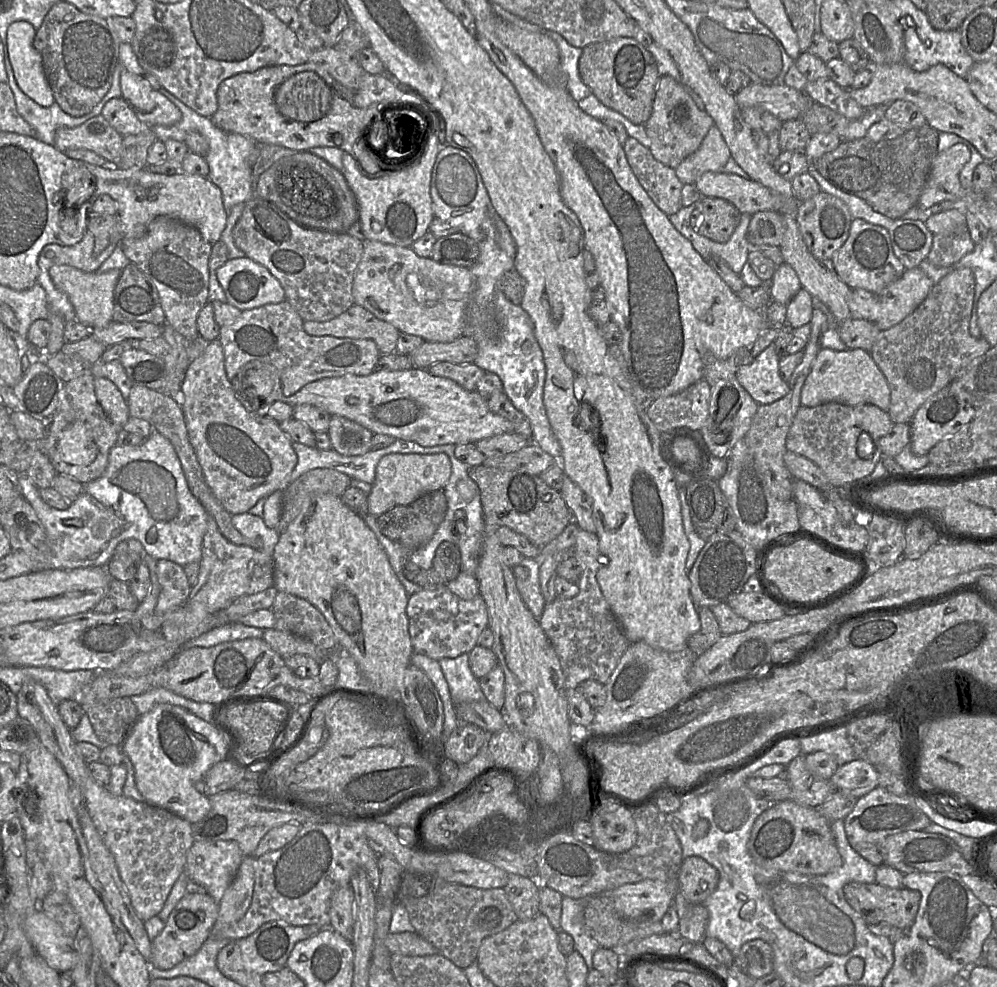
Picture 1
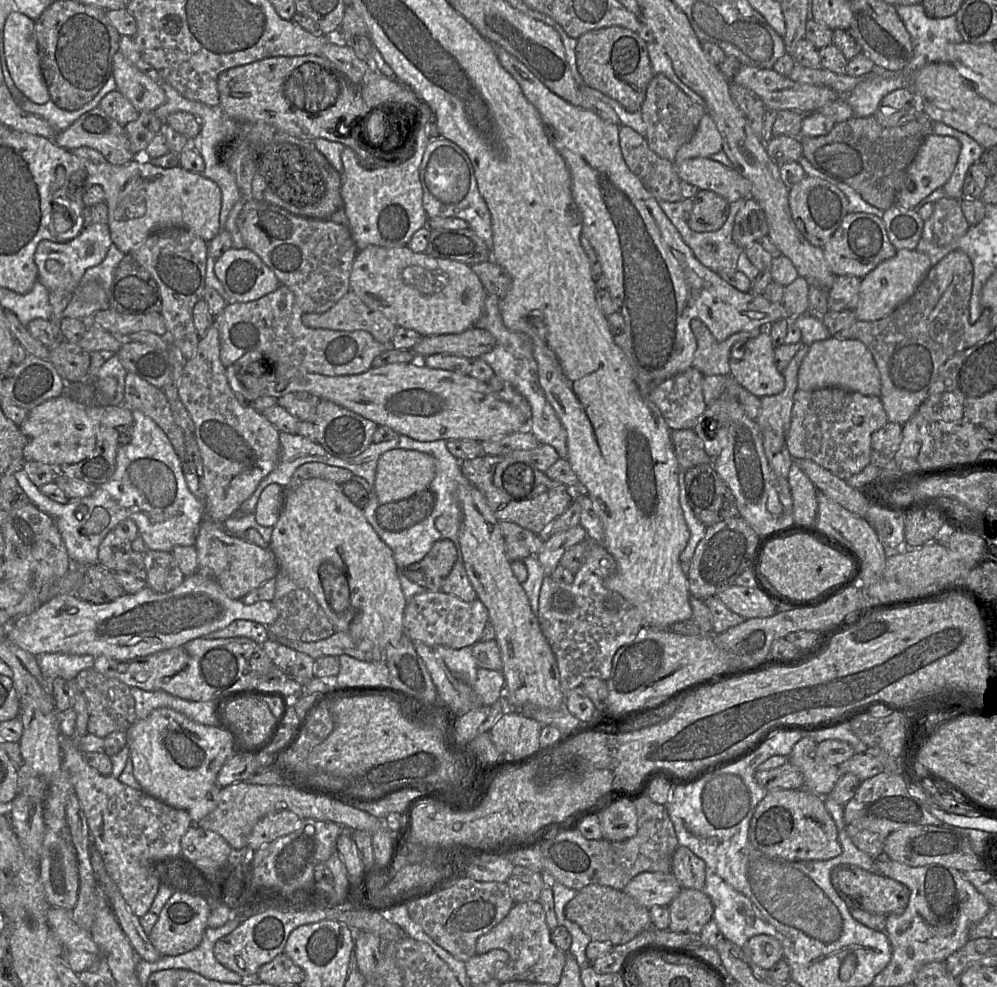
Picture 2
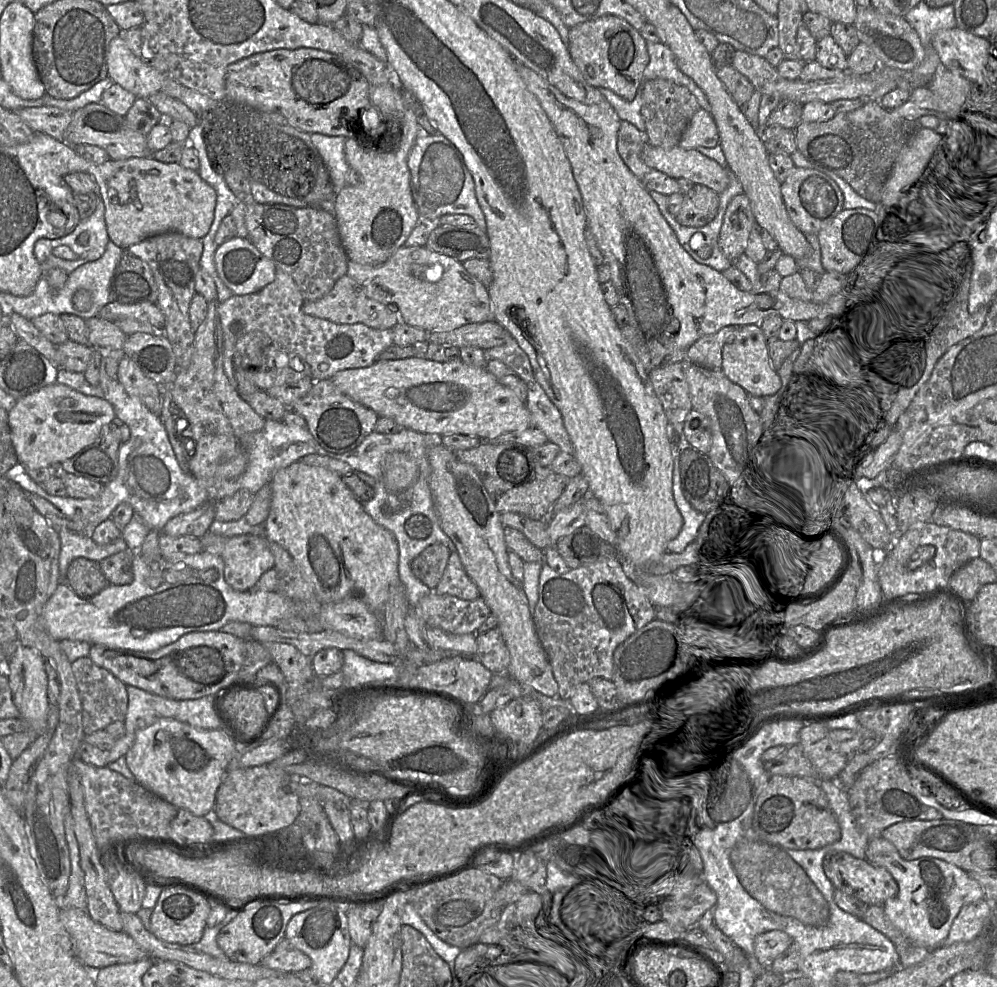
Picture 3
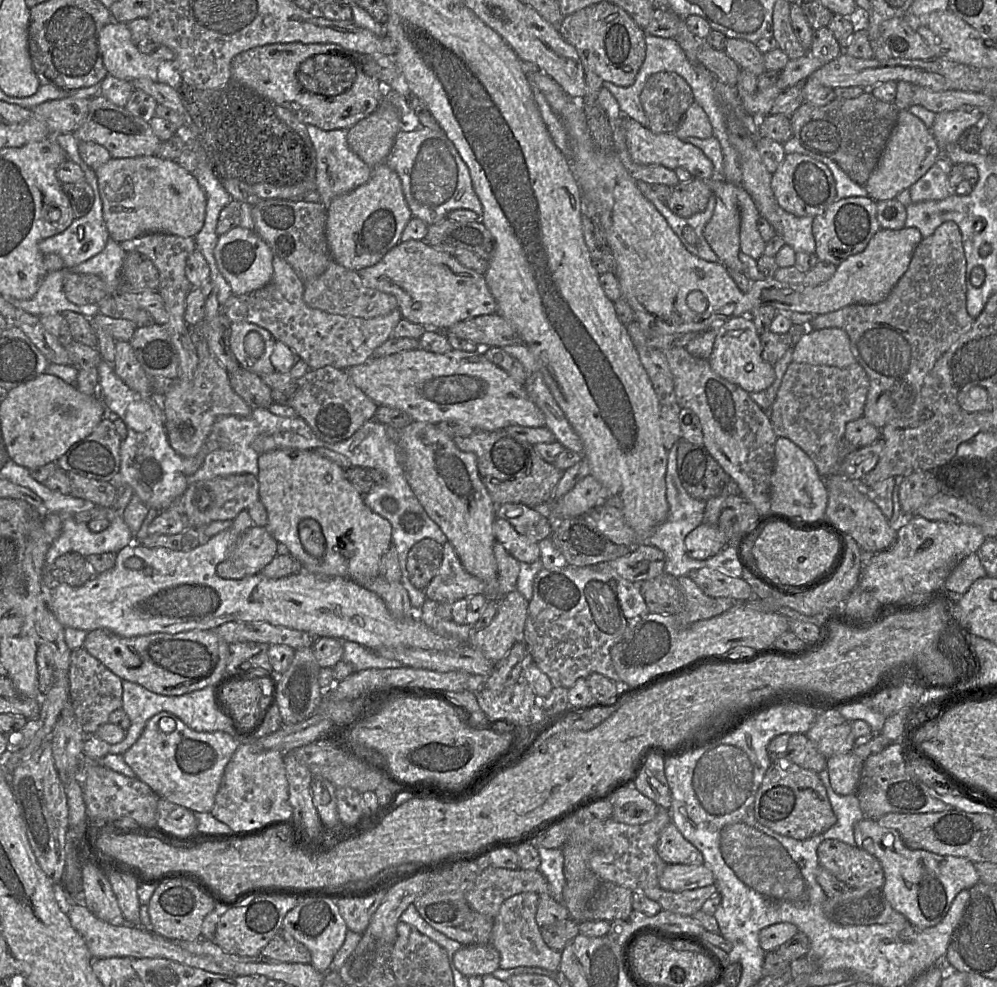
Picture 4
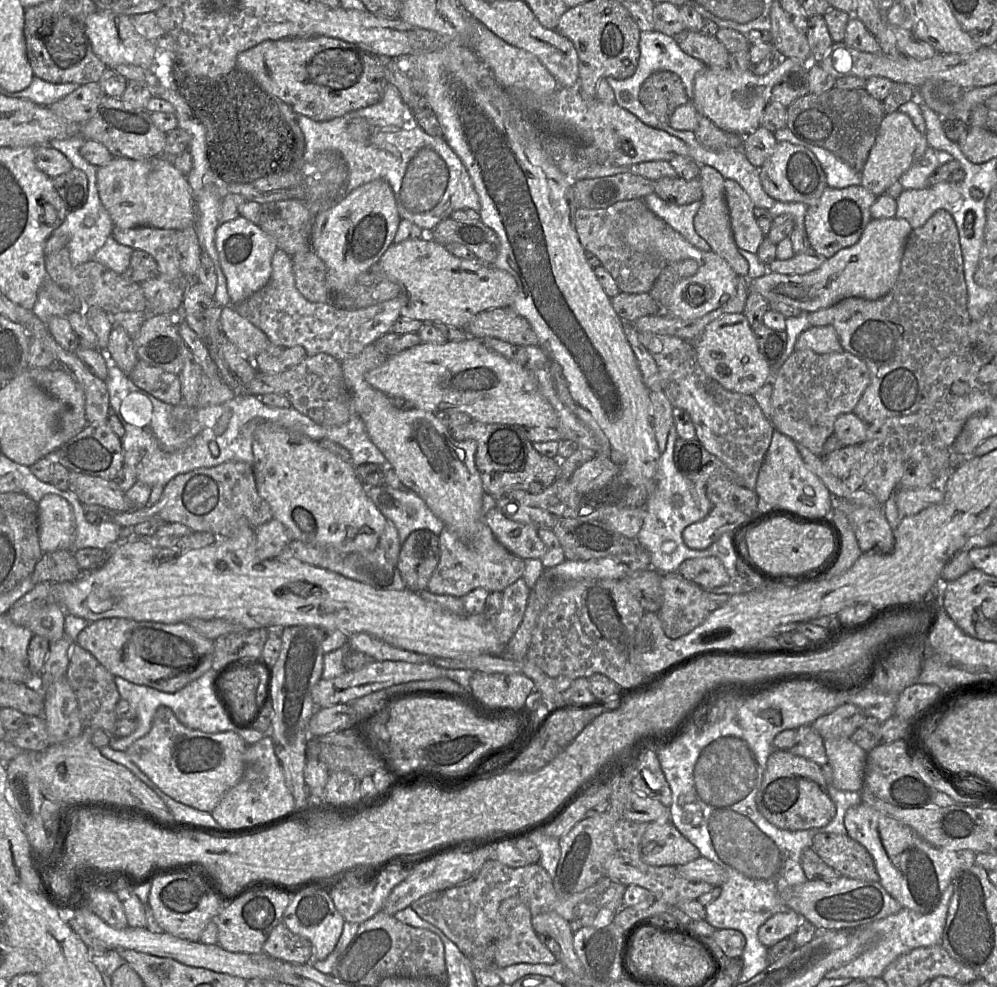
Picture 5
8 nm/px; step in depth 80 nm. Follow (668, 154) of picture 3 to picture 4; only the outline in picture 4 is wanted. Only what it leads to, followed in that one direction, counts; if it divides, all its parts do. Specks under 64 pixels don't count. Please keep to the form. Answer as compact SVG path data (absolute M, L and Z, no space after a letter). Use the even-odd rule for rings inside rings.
M621 115L620 121L625 129L626 145L631 159L640 165L660 165L668 169L684 168L693 178L706 182L717 175L709 158L697 147L678 139L673 133L653 133L648 127L643 127L635 120Z

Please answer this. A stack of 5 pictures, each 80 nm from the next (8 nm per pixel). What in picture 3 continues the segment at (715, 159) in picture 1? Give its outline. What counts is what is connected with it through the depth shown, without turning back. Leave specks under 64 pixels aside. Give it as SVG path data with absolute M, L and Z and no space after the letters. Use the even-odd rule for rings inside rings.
M699 108L693 115L678 145L683 149L698 150L698 147L714 148L719 141L719 132L714 119L709 112Z

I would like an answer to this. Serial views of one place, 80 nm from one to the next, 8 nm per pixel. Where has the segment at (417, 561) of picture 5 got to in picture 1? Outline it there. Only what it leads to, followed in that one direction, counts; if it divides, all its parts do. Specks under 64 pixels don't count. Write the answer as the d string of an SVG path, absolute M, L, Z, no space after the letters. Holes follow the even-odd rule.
M445 541L438 546L430 569L423 570L408 562L404 567L403 575L423 589L435 589L446 586L455 579L460 573L460 567L461 556L458 546Z

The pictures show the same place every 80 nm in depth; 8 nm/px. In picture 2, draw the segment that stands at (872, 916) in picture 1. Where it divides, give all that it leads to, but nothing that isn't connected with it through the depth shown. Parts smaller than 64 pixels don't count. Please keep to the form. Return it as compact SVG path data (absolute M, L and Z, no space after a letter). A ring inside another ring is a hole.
M837 866L831 872L831 883L848 908L858 908L886 917L890 914L902 914L909 903L908 887L879 872L867 871L857 866Z

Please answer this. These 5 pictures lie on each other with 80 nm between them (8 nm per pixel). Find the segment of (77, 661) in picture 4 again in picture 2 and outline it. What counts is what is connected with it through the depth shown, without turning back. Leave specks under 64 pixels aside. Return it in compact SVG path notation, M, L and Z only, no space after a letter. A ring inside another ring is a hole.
M94 668L80 671L75 677L75 682L87 703L89 714L87 723L88 734L104 739L112 732L126 732L136 721L135 702L130 693L129 686L114 678L105 677Z

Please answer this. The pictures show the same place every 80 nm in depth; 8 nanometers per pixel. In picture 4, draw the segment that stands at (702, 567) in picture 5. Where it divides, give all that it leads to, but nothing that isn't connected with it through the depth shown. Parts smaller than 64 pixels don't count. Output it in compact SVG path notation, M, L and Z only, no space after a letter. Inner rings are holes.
M708 567L692 570L688 576L711 597L730 597L736 601L754 597L751 586L742 577L732 577Z

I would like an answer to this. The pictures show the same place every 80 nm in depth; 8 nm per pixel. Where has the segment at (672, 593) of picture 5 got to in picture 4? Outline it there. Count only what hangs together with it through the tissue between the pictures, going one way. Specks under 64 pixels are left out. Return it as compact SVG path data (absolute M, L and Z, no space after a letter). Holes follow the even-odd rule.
M680 576L678 581L685 596L685 605L676 616L688 624L720 615L737 602L730 597L711 597L705 594L689 576Z

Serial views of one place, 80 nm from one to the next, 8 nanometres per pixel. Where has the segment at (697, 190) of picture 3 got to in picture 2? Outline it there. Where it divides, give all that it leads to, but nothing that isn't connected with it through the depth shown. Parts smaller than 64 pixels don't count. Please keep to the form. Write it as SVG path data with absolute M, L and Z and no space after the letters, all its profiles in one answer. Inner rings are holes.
M700 189L692 202L688 226L695 232L717 231L729 216L730 203L712 191Z

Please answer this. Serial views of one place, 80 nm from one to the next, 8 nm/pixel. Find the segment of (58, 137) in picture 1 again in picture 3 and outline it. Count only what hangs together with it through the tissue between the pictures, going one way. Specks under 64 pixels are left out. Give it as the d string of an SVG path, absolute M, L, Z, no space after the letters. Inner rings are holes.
M101 102L90 103L73 112L72 121L63 141L71 146L89 144L101 147L112 160L151 156L151 152L147 146L147 136L133 130L128 125L125 116L111 111Z

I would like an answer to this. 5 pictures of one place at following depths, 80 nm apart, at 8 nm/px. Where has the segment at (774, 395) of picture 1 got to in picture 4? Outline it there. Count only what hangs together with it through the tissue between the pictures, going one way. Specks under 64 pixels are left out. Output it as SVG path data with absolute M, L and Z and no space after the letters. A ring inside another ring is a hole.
M748 316L729 319L716 327L716 337L708 362L720 377L748 393L764 392L775 381L774 368L763 359L760 335Z

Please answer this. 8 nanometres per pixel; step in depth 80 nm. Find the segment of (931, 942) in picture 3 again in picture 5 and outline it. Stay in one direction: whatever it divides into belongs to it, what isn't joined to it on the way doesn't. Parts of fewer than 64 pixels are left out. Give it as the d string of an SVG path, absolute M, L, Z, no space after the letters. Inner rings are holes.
M868 804L848 808L844 824L849 837L860 843L873 858L879 882L903 907L927 914L936 908L956 874L975 864L976 852L947 850L930 845L910 827L890 818Z

